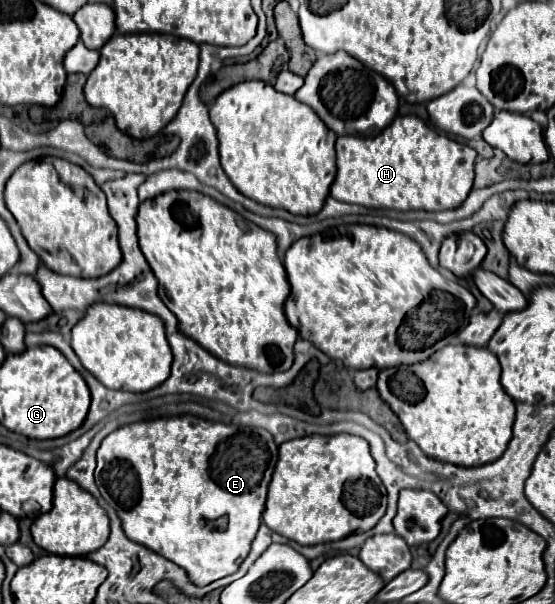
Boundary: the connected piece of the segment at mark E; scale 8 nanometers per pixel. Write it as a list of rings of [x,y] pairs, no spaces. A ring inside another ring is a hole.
[[[182,415],[182,417],[162,417],[162,419],[152,419],[152,421],[138,421],[138,423],[130,423],[130,425],[124,425],[120,429],[112,431],[102,441],[102,445],[98,449],[98,465],[96,465],[94,477],[96,477],[96,485],[98,485],[104,501],[110,507],[116,509],[116,513],[122,521],[124,533],[132,541],[148,547],[154,553],[160,553],[162,557],[166,557],[172,563],[176,563],[178,567],[182,567],[190,575],[190,581],[194,585],[204,587],[210,581],[216,581],[216,579],[222,579],[226,575],[236,573],[240,563],[248,557],[250,543],[252,543],[252,539],[254,539],[254,535],[260,527],[260,519],[262,519],[262,511],[264,511],[264,503],[266,503],[266,491],[268,491],[268,485],[270,485],[270,479],[272,479],[276,459],[278,459],[278,445],[274,443],[274,439],[268,431],[260,429],[260,433],[258,433],[252,427],[238,427],[238,425],[232,425],[232,423],[216,423],[216,421],[206,421],[206,419],[198,419],[198,417],[192,417],[192,415]],[[222,515],[230,517],[228,529],[224,533],[214,531],[204,523],[204,519],[216,519],[216,517],[222,517]]]

